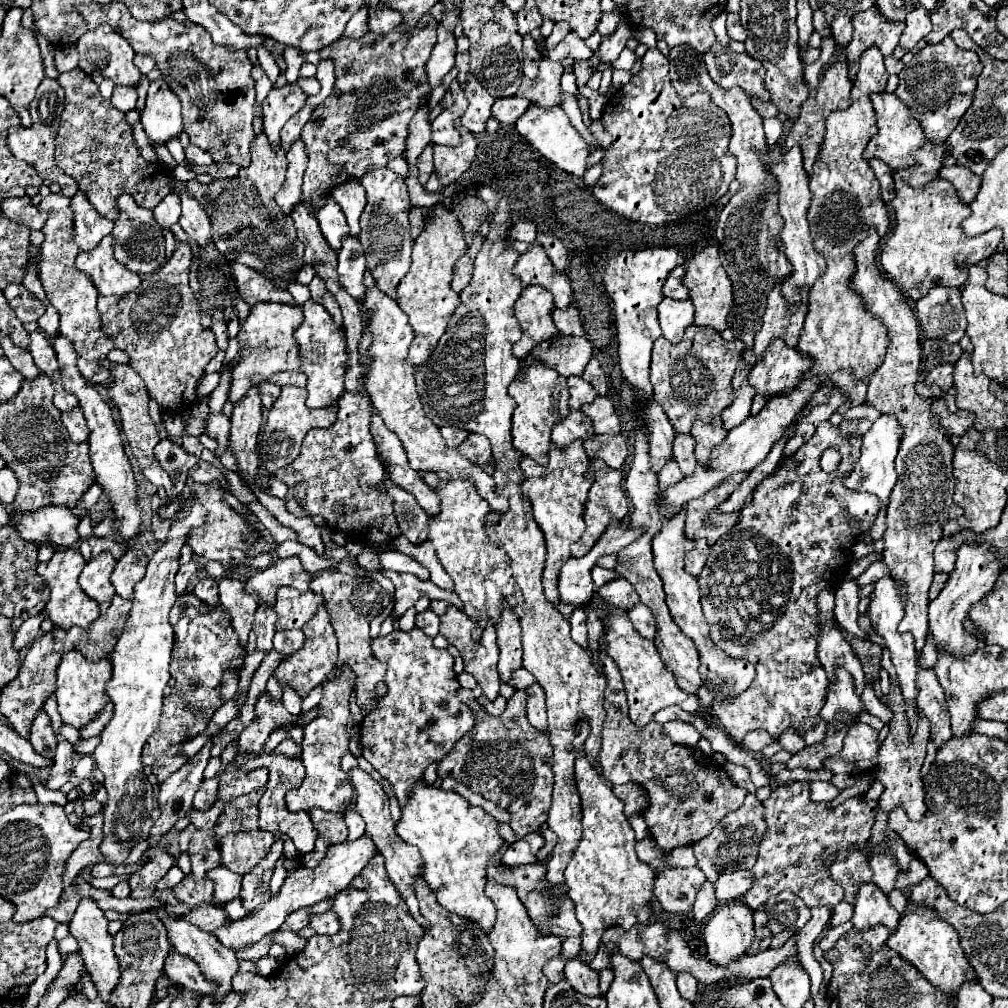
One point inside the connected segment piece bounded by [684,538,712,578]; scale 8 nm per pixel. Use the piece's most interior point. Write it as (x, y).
(695, 559)

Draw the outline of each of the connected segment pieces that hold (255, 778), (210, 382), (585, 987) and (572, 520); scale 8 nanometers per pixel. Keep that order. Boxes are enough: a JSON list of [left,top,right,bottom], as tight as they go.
[[216,762,268,804],[196,372,220,399],[564,958,604,996],[520,442,594,604]]

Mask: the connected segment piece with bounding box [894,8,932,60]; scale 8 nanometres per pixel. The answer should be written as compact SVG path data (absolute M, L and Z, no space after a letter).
M916 8L914 12L910 12L910 16L906 16L906 28L902 32L900 44L894 50L894 58L902 58L906 52L910 52L922 38L926 38L932 30L932 22L930 16L924 8Z

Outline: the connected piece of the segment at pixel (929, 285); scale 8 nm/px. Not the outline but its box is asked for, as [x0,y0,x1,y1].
[880,174,1000,300]

